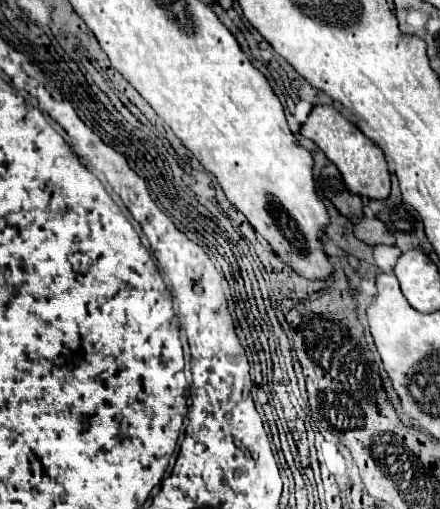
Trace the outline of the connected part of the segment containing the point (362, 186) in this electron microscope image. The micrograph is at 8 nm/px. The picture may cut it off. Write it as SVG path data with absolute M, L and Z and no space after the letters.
M315 106L307 122L301 126L301 134L313 140L325 152L325 156L339 168L351 194L367 196L373 200L383 200L389 196L391 176L387 170L383 150L371 138L367 138L355 124L351 124L343 114L339 114L333 106Z

